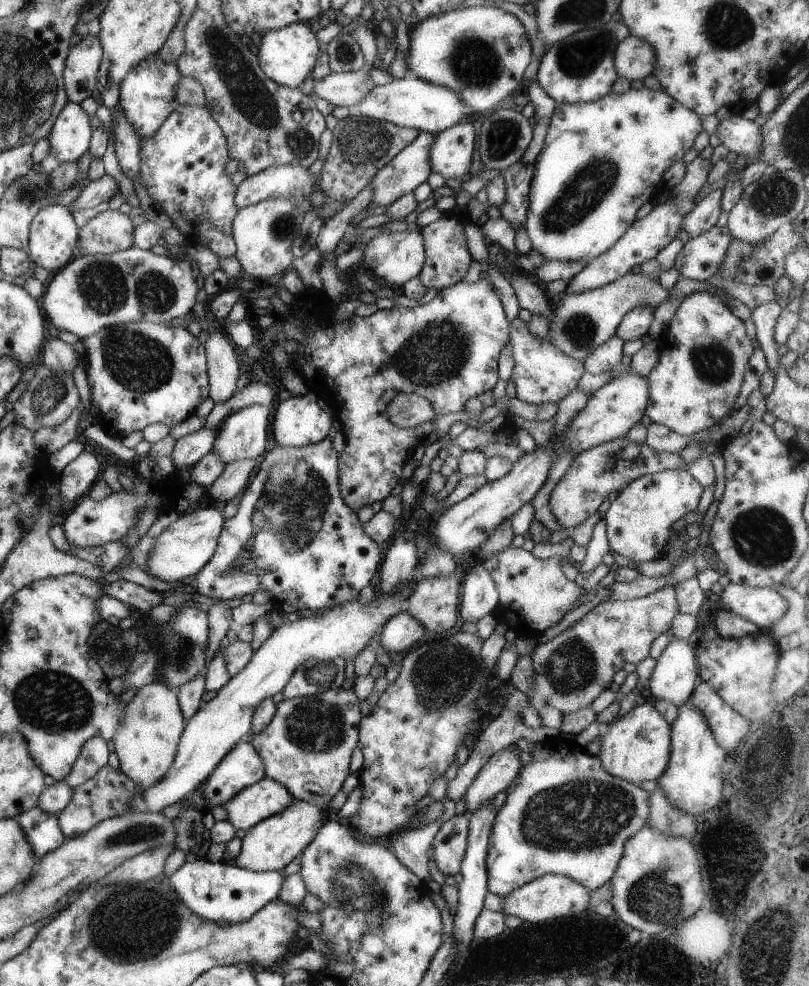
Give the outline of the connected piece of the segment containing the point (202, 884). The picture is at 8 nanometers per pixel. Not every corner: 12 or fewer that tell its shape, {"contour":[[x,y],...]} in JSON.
{"contour":[[186,861],[170,888],[196,916],[246,922],[279,896],[282,869]]}

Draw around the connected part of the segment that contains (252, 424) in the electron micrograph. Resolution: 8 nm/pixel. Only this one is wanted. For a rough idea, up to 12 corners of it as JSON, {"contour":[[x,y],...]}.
{"contour":[[271,406],[230,413],[212,452],[225,465],[264,455]]}

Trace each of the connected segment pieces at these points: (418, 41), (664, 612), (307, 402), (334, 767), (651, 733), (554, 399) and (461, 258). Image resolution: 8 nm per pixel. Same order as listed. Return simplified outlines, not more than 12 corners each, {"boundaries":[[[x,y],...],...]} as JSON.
{"boundaries":[[[496,6],[408,26],[408,75],[492,112],[533,60]],[[670,586],[534,647],[538,711],[588,708],[678,613]],[[310,388],[282,401],[273,417],[276,442],[303,447],[334,424]],[[353,688],[284,698],[245,740],[266,777],[328,809],[359,743]],[[645,701],[602,727],[604,770],[636,785],[668,766],[671,724]],[[518,317],[509,341],[516,396],[558,404],[585,363],[534,336]],[[461,203],[421,230],[427,289],[448,288],[472,261]]]}

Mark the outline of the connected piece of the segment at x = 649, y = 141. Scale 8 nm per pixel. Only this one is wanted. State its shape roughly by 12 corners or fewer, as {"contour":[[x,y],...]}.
{"contour":[[664,90],[559,103],[531,250],[590,264],[624,236],[699,114]]}

